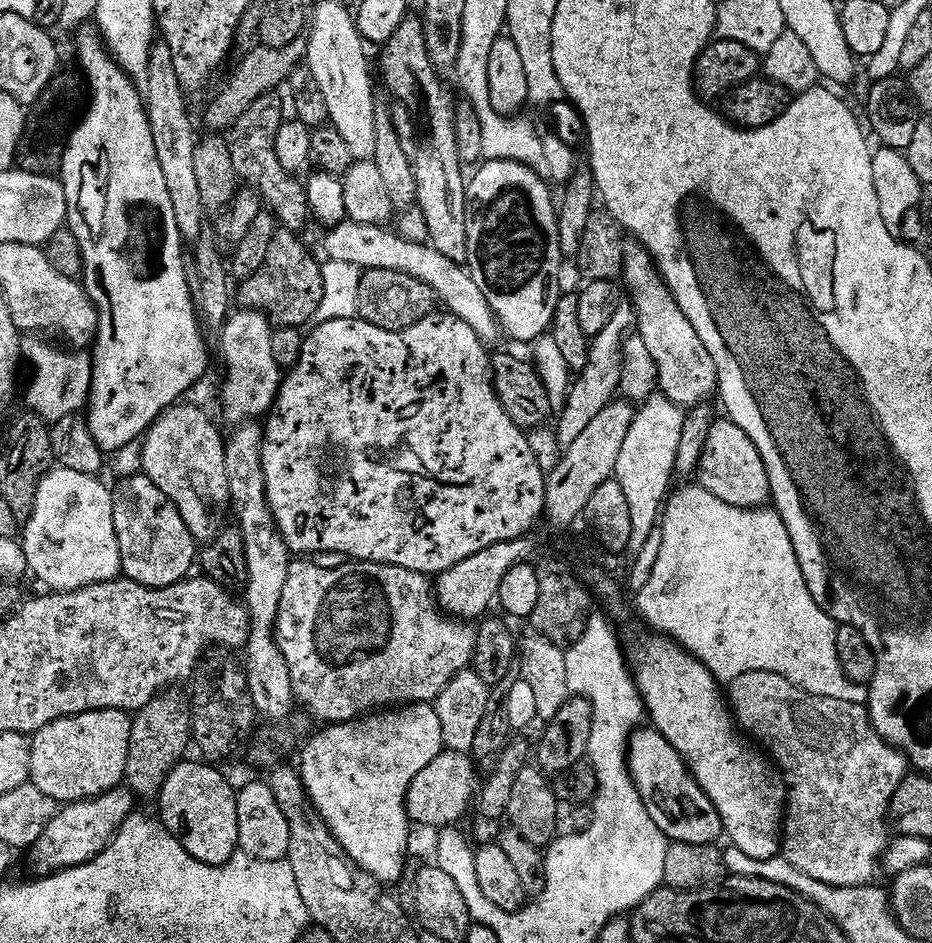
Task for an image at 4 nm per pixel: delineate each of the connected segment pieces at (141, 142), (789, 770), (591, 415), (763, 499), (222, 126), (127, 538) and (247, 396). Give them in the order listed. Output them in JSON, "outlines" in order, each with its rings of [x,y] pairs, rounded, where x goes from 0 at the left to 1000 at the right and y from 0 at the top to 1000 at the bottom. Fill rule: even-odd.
{"outlines":[[[[87,29],[82,40],[90,71],[88,81],[93,97],[99,97],[99,111],[94,120],[93,115],[89,120],[90,128],[74,143],[67,194],[73,215],[71,241],[88,261],[88,300],[107,335],[99,382],[97,378],[99,417],[94,420],[92,444],[108,479],[119,481],[139,474],[146,466],[147,470],[179,433],[201,421],[197,419],[223,394],[223,365],[207,322],[207,302],[202,302],[197,290],[200,258],[187,231],[177,186],[165,157],[156,103],[129,72],[102,29]]],[[[825,713],[796,715],[792,719],[788,719],[780,726],[779,741],[791,769],[799,777],[803,775],[817,789],[814,792],[827,803],[830,810],[830,805],[833,805],[834,812],[841,818],[839,836],[843,841],[843,860],[839,871],[839,908],[853,922],[858,923],[863,927],[867,927],[871,931],[876,931],[880,935],[886,935],[891,940],[925,941],[927,938],[935,938],[939,934],[936,932],[940,929],[940,911],[943,910],[944,902],[953,895],[953,882],[955,883],[954,875],[951,873],[953,855],[957,850],[959,838],[964,838],[964,834],[976,819],[976,807],[974,803],[965,793],[958,793],[956,789],[952,789],[942,779],[940,771],[936,769],[936,760],[932,759],[928,748],[917,747],[916,744],[899,744],[899,740],[874,738],[866,734],[865,731],[858,730],[852,723],[848,723],[839,715],[826,715]]],[[[666,324],[655,337],[655,346],[646,350],[646,354],[634,357],[631,367],[631,387],[627,394],[621,396],[620,402],[609,413],[608,424],[603,436],[600,438],[601,451],[597,458],[601,461],[602,472],[608,473],[650,435],[658,424],[662,423],[665,405],[667,403],[667,392],[670,391],[670,366],[671,357],[679,351],[680,331],[677,326]],[[622,403],[622,404],[620,404]]],[[[780,443],[765,444],[761,452],[758,473],[753,477],[750,507],[750,516],[756,517],[759,522],[766,524],[766,528],[789,539],[819,540],[828,524],[824,499],[818,490],[818,481],[813,481],[813,473],[805,469],[800,456]]],[[[323,40],[317,42],[311,49],[302,51],[284,51],[278,49],[270,55],[260,59],[259,68],[254,70],[253,77],[245,85],[245,90],[229,104],[219,119],[219,131],[222,139],[227,142],[244,141],[277,108],[277,104],[295,99],[302,90],[308,89],[315,73],[327,67],[330,58],[330,43]]],[[[153,503],[142,505],[122,517],[122,562],[129,584],[129,606],[136,614],[158,624],[187,621],[198,614],[212,594],[212,574],[204,566],[191,537]]],[[[253,329],[246,334],[234,356],[236,373],[240,376],[240,413],[236,424],[240,427],[240,441],[249,452],[286,442],[293,436],[296,419],[300,417],[303,393],[296,383],[292,351],[294,345],[283,332]]]]}

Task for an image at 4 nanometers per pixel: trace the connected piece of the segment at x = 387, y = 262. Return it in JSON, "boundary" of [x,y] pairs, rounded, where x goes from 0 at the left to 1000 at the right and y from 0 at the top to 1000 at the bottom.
{"boundary":[[[377,235],[362,238],[355,243],[356,246],[348,255],[348,263],[353,267],[352,271],[357,276],[381,280],[385,278],[392,285],[413,284],[423,286],[424,290],[431,290],[456,299],[467,312],[471,321],[484,334],[489,335],[494,340],[500,341],[515,361],[527,365],[536,355],[535,340],[529,333],[529,327],[521,318],[521,314],[509,299],[506,292],[495,280],[484,278],[483,274],[475,273],[460,259],[446,259],[435,255],[426,249],[424,245],[403,239],[384,239]]]}

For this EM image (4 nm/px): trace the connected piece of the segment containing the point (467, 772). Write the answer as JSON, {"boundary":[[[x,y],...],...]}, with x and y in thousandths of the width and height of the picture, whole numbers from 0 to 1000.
{"boundary":[[[477,795],[448,821],[448,825],[444,825],[433,844],[438,867],[443,875],[456,874],[459,878],[475,880],[490,875],[501,859],[503,862],[513,843],[513,827],[511,831],[511,814],[502,805],[499,799]]]}

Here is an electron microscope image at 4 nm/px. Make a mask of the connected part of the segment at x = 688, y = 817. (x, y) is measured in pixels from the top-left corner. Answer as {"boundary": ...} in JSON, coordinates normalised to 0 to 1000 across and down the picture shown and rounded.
{"boundary":[[[691,770],[678,777],[674,786],[674,818],[678,821],[678,829],[687,840],[687,845],[691,847],[697,867],[712,881],[718,892],[726,895],[768,895],[771,887],[778,885],[777,873],[770,859],[742,824],[727,795],[723,795],[723,791],[719,791],[716,783],[703,772]]]}

